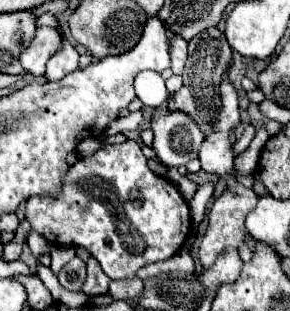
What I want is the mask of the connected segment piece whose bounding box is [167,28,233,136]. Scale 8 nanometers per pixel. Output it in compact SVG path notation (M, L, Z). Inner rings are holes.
M211 28L211 30L203 30L201 34L197 34L191 42L189 42L189 58L187 58L187 74L181 74L183 76L183 86L179 92L171 94L167 104L169 104L169 110L181 110L189 116L193 116L203 134L207 136L209 134L209 128L211 128L211 120L213 116L217 116L219 108L221 108L221 98L219 98L219 84L221 84L221 78L223 74L229 70L229 64L231 64L231 48L227 44L227 38L223 32L219 32L217 28Z

